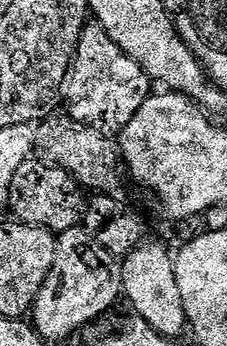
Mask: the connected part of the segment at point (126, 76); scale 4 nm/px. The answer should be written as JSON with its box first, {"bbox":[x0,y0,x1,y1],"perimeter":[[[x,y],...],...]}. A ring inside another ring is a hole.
{"bbox":[60,27,141,130],"perimeter":[[[89,27],[77,39],[60,81],[60,97],[68,108],[67,120],[86,129],[119,130],[136,113],[141,77],[140,70],[124,53],[113,48],[103,33]]]}

